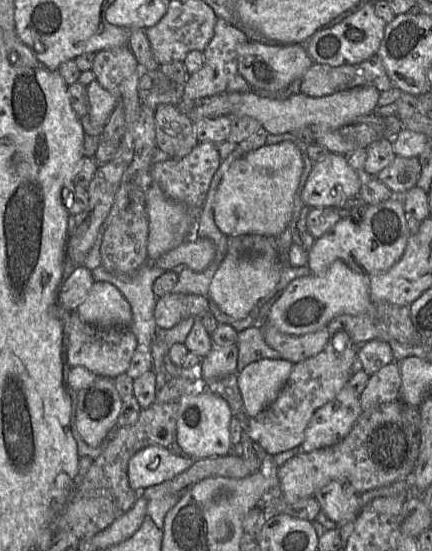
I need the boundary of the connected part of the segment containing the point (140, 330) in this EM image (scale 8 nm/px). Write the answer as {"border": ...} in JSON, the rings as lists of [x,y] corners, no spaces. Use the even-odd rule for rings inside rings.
{"border":[[[148,262],[135,271],[124,274],[112,274],[103,266],[91,270],[95,282],[108,282],[114,285],[129,302],[132,310],[132,320],[129,328],[135,334],[138,344],[151,347],[155,334],[154,319],[157,297],[153,292],[153,284],[165,271]]]}

